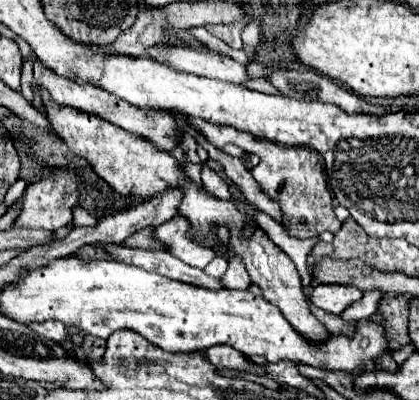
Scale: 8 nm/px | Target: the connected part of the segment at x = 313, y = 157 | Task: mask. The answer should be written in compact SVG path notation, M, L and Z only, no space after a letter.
M191 119L193 125L197 125L203 135L215 145L223 147L225 143L233 143L241 147L243 151L257 153L261 157L261 163L251 169L255 181L269 193L273 199L279 201L281 209L285 211L285 229L289 235L297 239L317 237L321 231L339 231L341 221L335 217L331 207L331 193L325 181L325 169L319 169L319 157L317 153L309 149L289 149L279 145L269 145L267 141L255 141L255 137L249 137L247 133L237 133L235 129L229 129L229 125L209 125L207 121Z

